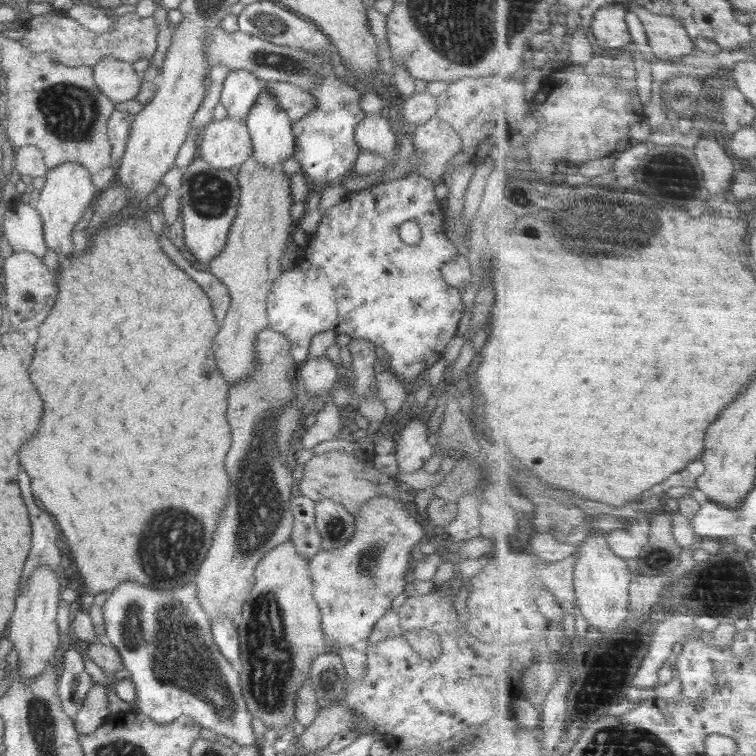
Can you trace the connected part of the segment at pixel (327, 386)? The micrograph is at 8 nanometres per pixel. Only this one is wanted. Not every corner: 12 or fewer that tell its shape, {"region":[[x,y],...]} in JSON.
{"region":[[326,356],[297,366],[306,391],[316,399],[338,386],[337,366]]}

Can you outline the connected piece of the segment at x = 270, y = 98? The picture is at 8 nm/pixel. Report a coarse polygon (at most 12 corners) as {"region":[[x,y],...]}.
{"region":[[270,91],[245,120],[253,155],[274,168],[294,156],[292,126]]}

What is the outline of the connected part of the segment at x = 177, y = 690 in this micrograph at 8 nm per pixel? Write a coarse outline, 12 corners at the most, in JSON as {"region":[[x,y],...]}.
{"region":[[122,582],[105,641],[160,726],[260,748],[194,582]]}

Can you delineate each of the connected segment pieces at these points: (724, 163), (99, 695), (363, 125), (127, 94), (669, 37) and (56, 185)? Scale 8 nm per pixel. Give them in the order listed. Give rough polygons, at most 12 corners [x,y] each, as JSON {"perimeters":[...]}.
{"perimeters":[[[716,138],[692,145],[712,196],[735,181],[734,160]],[[91,682],[72,719],[88,735],[110,716],[107,690]],[[386,112],[366,114],[354,129],[360,150],[398,158],[396,135]],[[103,56],[94,82],[114,104],[132,100],[142,77],[132,64]],[[628,4],[643,20],[657,58],[678,61],[697,49],[677,17]],[[80,164],[50,168],[35,207],[52,252],[72,236],[99,192]]]}

